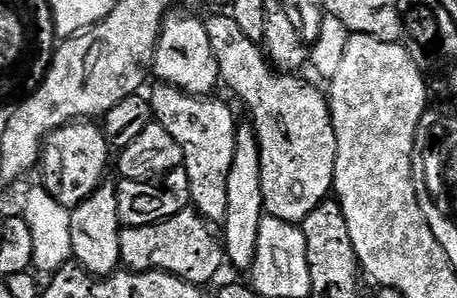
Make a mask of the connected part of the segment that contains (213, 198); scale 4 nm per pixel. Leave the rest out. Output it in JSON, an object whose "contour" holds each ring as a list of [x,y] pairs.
{"contour":[[[164,84],[154,85],[153,94],[148,95],[149,106],[153,117],[171,136],[175,136],[175,144],[183,148],[183,165],[191,180],[192,209],[202,214],[211,224],[224,223],[227,216],[227,176],[231,172],[231,160],[235,156],[235,140],[237,139],[238,119],[233,119],[233,110],[225,102],[220,102],[217,96],[198,96],[188,94],[174,86]]]}

